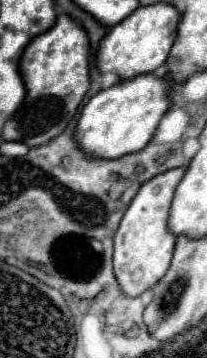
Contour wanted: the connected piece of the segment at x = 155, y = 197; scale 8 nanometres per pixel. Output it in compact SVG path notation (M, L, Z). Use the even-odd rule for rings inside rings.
M175 168L145 182L139 188L137 196L133 198L133 202L129 204L125 216L121 218L119 230L115 232L113 270L115 270L115 278L121 292L131 298L155 286L163 278L165 270L169 270L169 262L173 256L173 246L175 246L175 234L169 234L167 218L169 218L173 192L177 184L181 182L183 174L185 174L183 168Z

